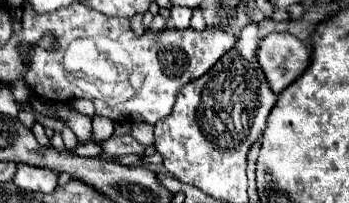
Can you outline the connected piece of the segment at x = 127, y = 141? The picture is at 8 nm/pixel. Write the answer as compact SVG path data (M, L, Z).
M113 133L107 141L101 141L99 145L111 157L131 155L131 153L143 153L145 151L145 145L141 145L139 141L135 141L131 135L115 135Z

